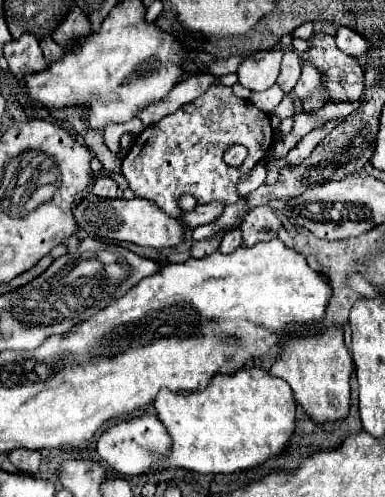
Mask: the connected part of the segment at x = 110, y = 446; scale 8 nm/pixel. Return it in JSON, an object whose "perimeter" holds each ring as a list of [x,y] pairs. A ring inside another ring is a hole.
{"perimeter":[[[145,413],[141,417],[121,421],[113,425],[109,431],[105,431],[97,441],[99,457],[113,471],[123,473],[123,475],[141,475],[153,469],[159,463],[161,455],[165,457],[165,449],[169,449],[169,435],[165,433],[165,427],[157,421],[157,415],[153,413]]]}

